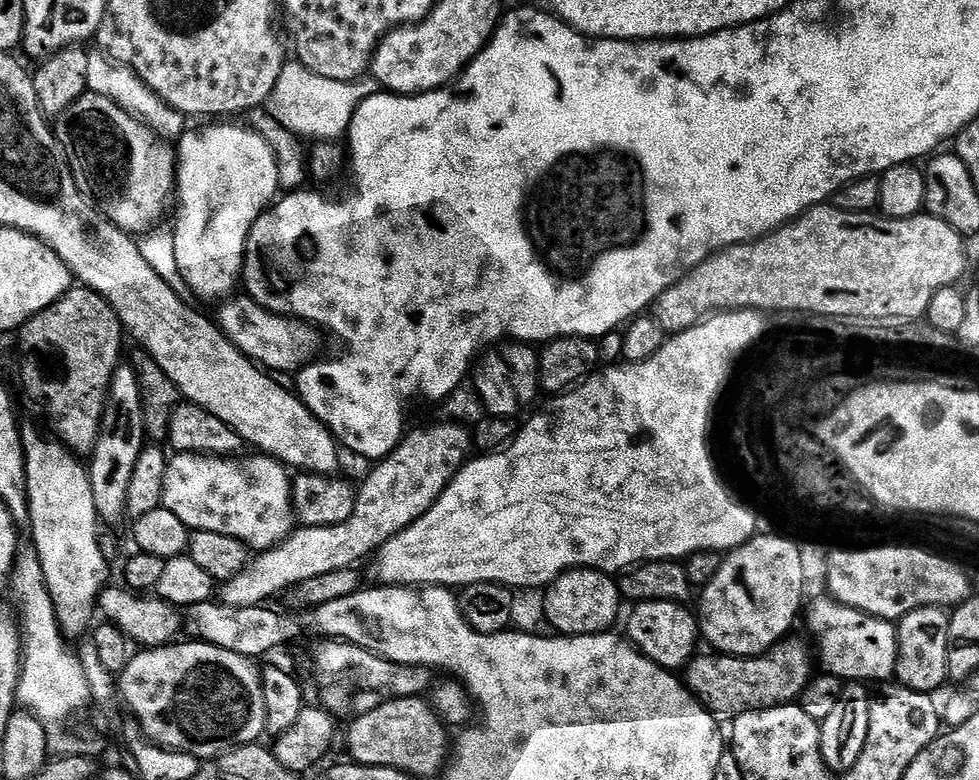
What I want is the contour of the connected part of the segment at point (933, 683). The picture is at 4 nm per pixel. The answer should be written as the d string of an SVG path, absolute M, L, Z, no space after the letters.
M916 606L899 617L896 627L894 673L901 685L916 692L931 694L946 684L948 616L940 606Z

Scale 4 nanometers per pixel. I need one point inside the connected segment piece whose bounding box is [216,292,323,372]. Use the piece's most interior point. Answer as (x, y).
(275, 341)

